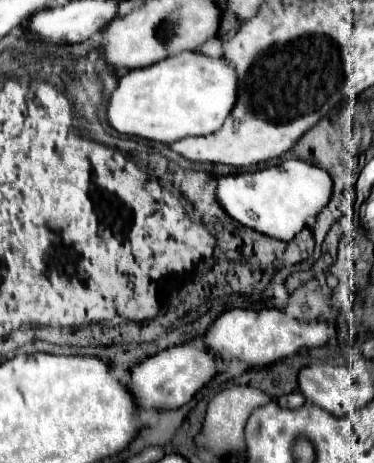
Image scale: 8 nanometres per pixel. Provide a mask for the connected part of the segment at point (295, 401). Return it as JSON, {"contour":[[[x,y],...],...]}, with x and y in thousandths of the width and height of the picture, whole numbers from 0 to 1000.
{"contour":[[[783,847],[770,853],[759,853],[743,864],[749,877],[770,883],[786,883],[813,875],[818,860],[802,847]]]}

